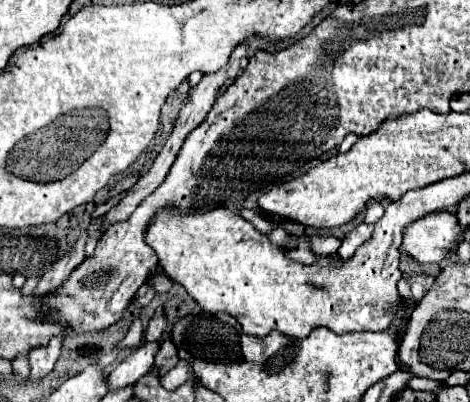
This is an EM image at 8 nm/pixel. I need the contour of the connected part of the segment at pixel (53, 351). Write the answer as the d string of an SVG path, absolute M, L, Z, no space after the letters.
M59 334L49 342L49 346L31 350L31 354L29 354L29 368L31 368L29 382L37 382L37 380L45 378L55 368L55 362L61 352L61 340L63 340L63 336Z

